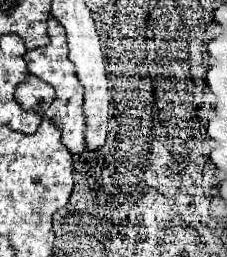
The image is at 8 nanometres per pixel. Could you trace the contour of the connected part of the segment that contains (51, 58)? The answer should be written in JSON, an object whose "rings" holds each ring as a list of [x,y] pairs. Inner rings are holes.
{"rings":[[[49,18],[47,22],[47,34],[51,38],[51,42],[43,48],[35,48],[35,50],[27,50],[25,52],[25,62],[31,74],[39,76],[41,80],[49,82],[55,92],[57,98],[53,100],[53,104],[47,108],[47,112],[43,114],[45,120],[51,120],[61,136],[63,136],[63,144],[67,146],[67,150],[71,154],[83,154],[87,152],[87,144],[85,144],[85,116],[83,116],[83,86],[79,84],[77,76],[75,76],[75,66],[69,62],[67,58],[67,34],[63,34],[63,26],[59,26],[59,22],[55,18]]]}

